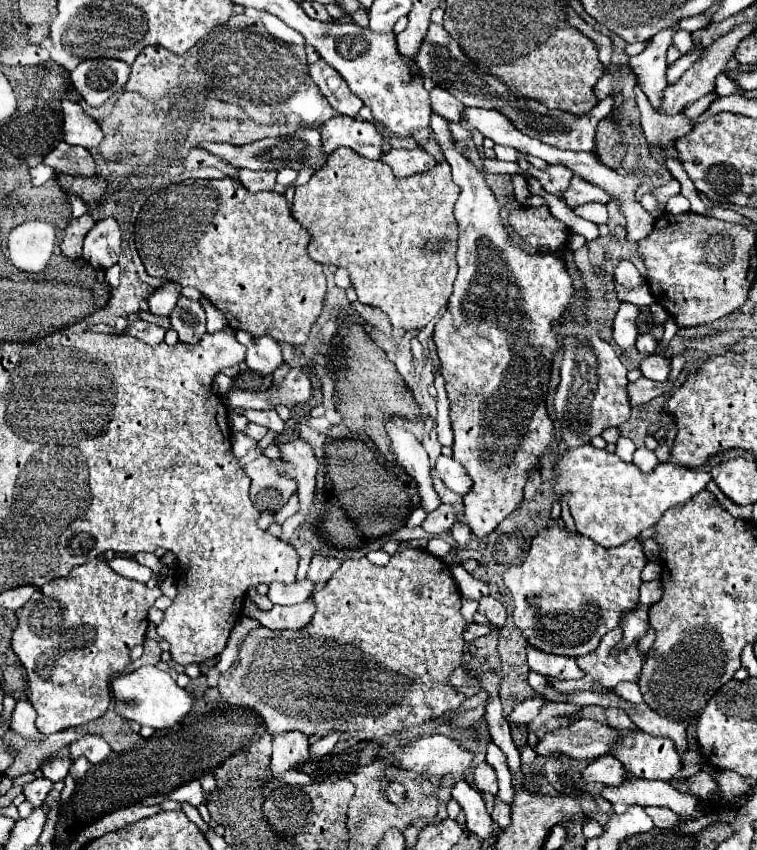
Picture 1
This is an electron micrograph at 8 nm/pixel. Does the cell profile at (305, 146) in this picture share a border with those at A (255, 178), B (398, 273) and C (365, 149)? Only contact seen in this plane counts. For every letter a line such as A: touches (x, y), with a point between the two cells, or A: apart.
A: touches (258, 170)
B: touches (324, 163)
C: touches (320, 145)

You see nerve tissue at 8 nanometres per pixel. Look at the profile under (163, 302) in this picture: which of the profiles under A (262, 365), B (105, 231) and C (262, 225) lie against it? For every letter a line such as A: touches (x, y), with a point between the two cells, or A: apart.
A: apart
B: apart
C: touches (173, 281)

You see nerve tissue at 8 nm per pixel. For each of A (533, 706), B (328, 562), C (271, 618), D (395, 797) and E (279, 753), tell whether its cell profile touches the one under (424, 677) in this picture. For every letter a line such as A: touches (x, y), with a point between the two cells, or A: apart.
A: apart
B: touches (334, 572)
C: touches (294, 628)
D: apart
E: touches (291, 730)

